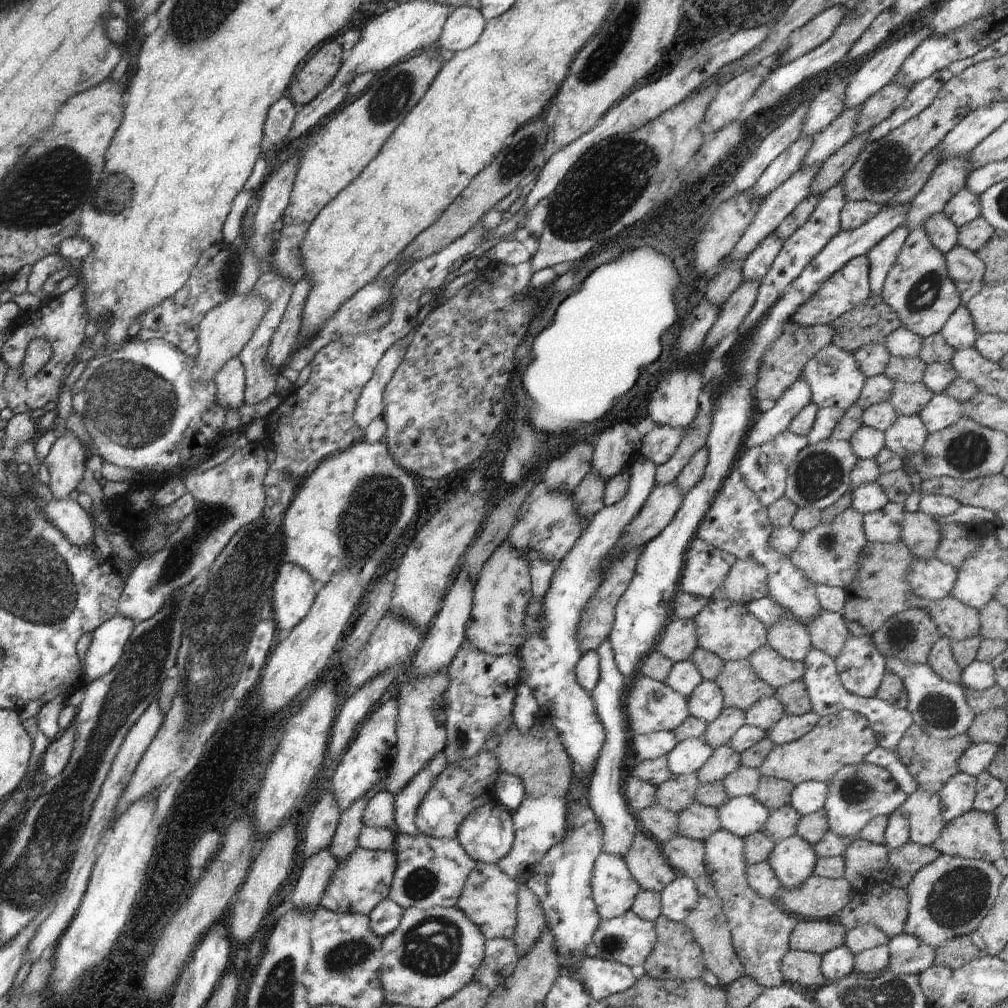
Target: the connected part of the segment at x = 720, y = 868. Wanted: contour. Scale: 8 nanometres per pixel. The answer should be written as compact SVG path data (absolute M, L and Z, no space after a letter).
M720 829L710 838L703 841L706 854L704 866L710 876L712 886L722 900L722 908L726 915L726 930L731 934L732 948L736 951L745 974L763 987L776 987L786 984L780 966L782 958L789 948L789 938L792 930L798 924L799 918L784 910L773 900L762 898L750 888L746 878L747 862L744 858L744 839Z

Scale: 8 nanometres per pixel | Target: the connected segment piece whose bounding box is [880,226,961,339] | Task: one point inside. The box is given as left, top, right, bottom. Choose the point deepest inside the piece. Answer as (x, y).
(918, 288)

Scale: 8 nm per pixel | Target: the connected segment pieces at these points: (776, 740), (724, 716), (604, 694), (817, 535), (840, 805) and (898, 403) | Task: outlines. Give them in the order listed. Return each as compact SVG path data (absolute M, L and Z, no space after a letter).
M813 710L798 716L784 713L784 716L767 731L767 737L775 745L788 744L812 732L812 728L818 724L819 720L819 714Z
M724 707L716 720L708 723L702 739L713 749L728 744L736 731L745 725L745 712L734 707Z
M608 640L602 642L595 652L600 658L600 680L590 694L592 700L594 700L598 718L602 722L602 726L604 726L606 740L604 740L604 746L600 750L598 762L594 766L594 774L590 778L588 802L590 808L596 814L600 826L602 826L602 832L604 832L604 836L602 836L604 838L602 852L626 858L628 850L632 850L632 840L636 838L636 832L641 829L640 823L629 808L624 796L624 779L622 778L621 768L623 760L627 756L626 744L630 743L630 737L633 735L628 728L628 722L626 722L626 712L624 712L623 703L628 683L616 666L614 654L612 654L612 646L610 646Z
M852 507L832 522L820 522L816 528L802 534L798 548L789 554L792 564L799 568L815 585L850 589L855 583L858 562L864 546L868 544L863 529L863 514Z
M864 762L840 768L827 785L828 798L823 808L829 830L842 838L855 838L872 818L890 816L908 798L905 788L892 778L888 770Z
M895 382L888 401L898 415L918 415L934 395L924 383Z

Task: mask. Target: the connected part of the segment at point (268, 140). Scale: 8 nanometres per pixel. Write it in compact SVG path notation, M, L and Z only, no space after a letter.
M282 97L271 106L263 130L266 146L283 143L296 114L296 105L289 98Z

